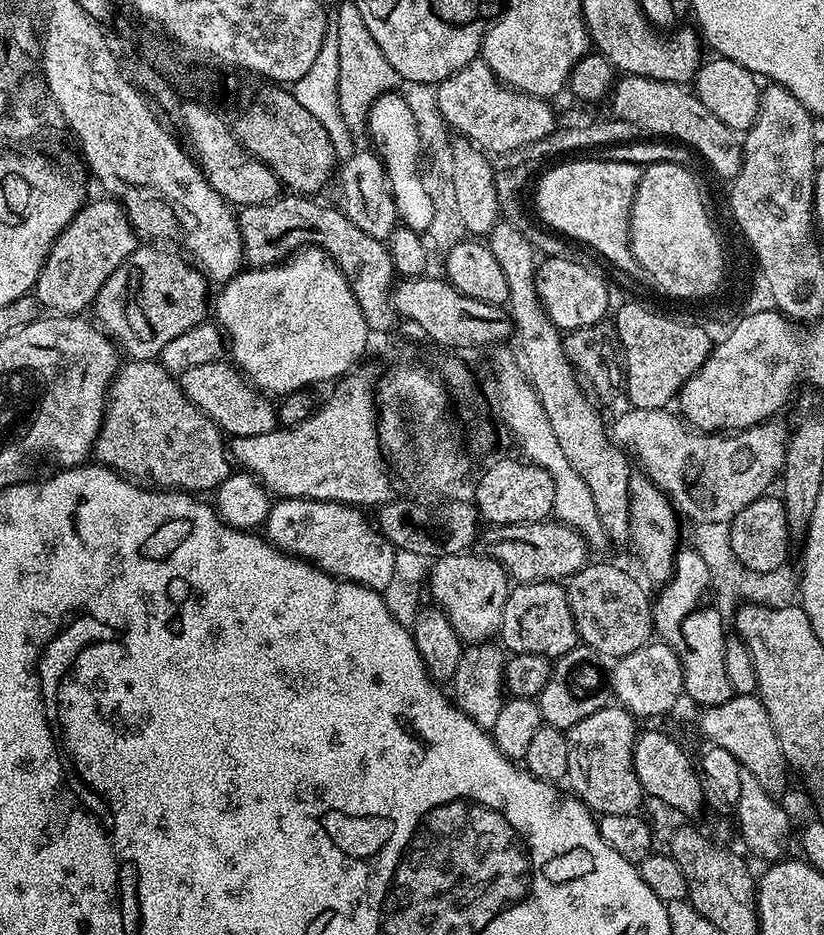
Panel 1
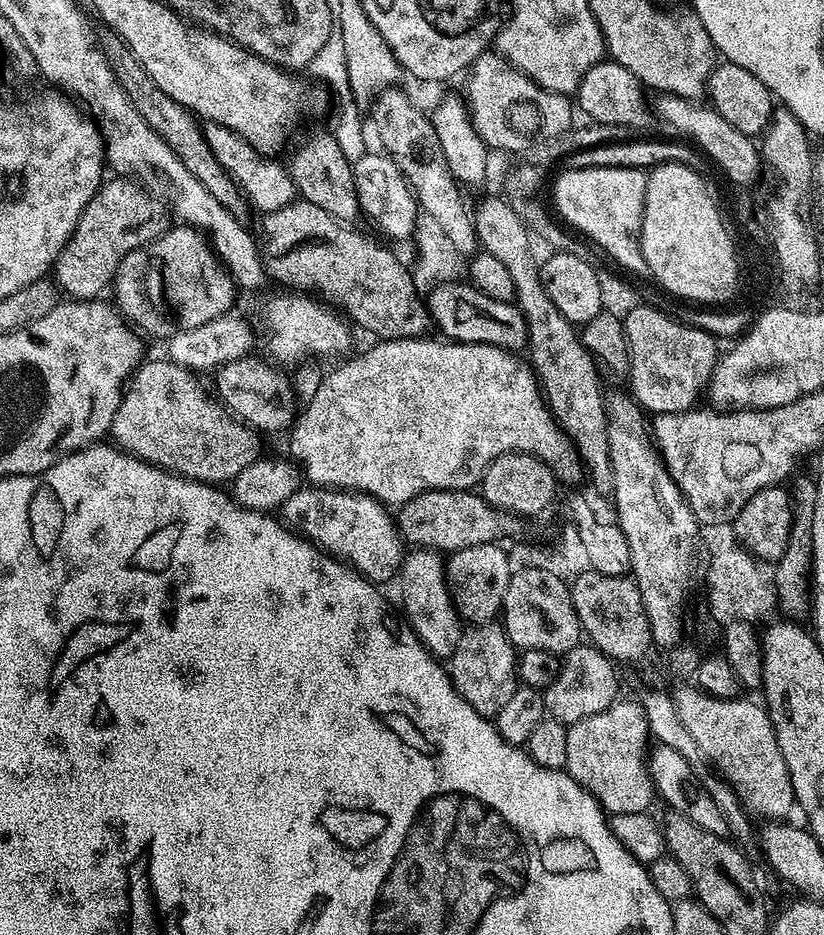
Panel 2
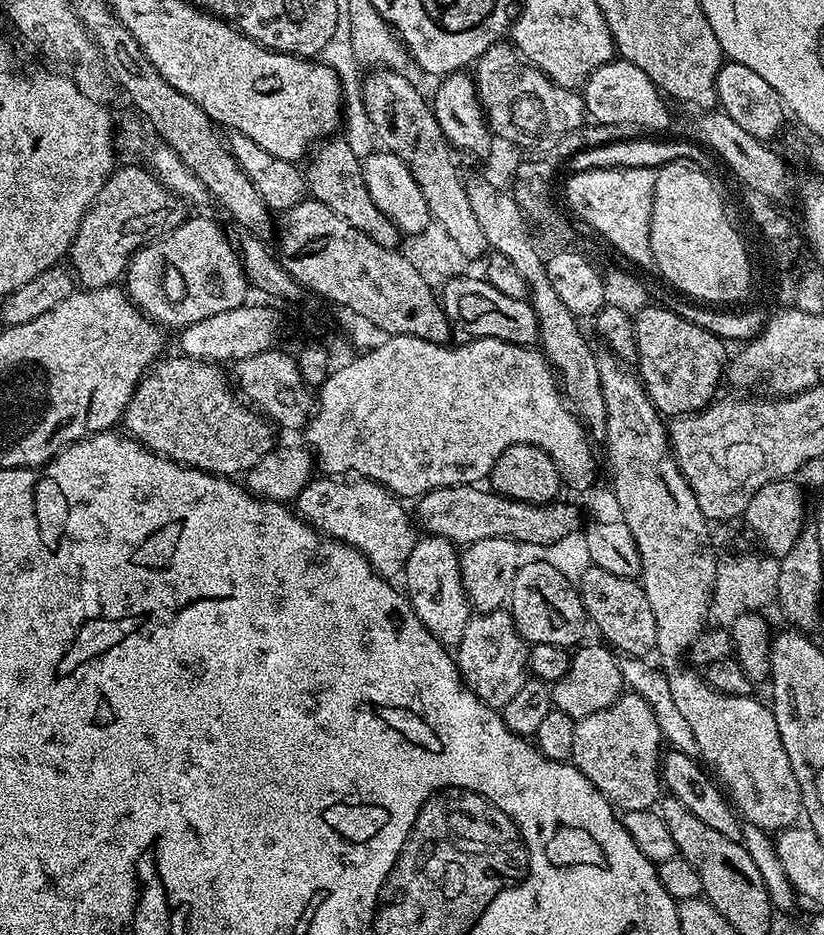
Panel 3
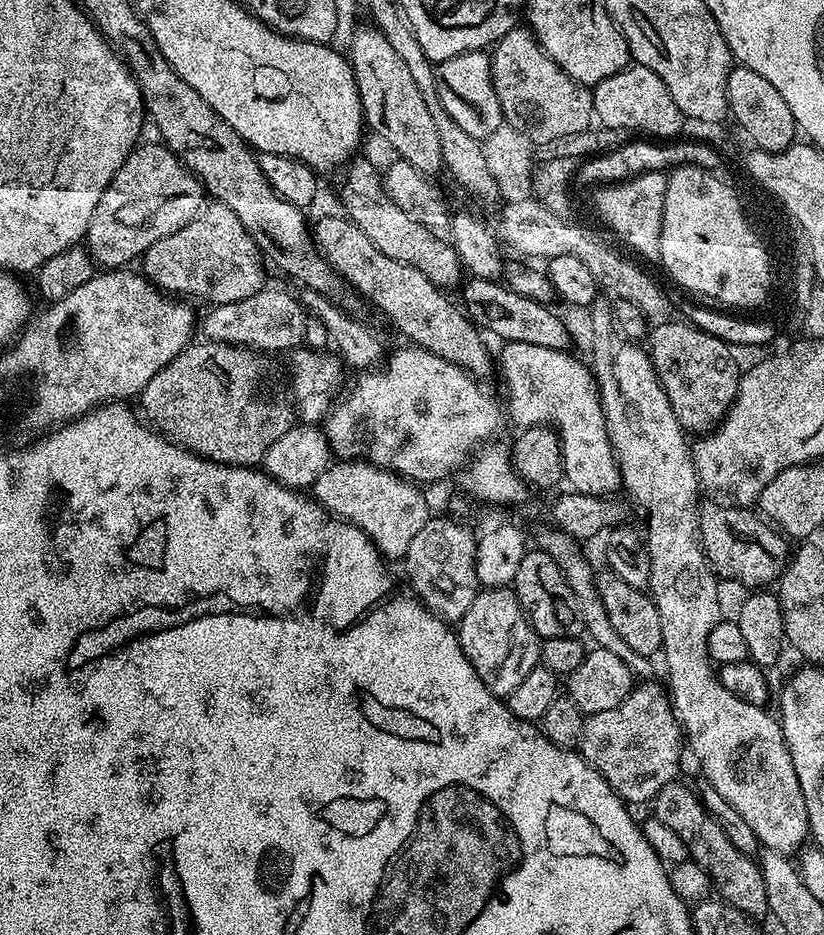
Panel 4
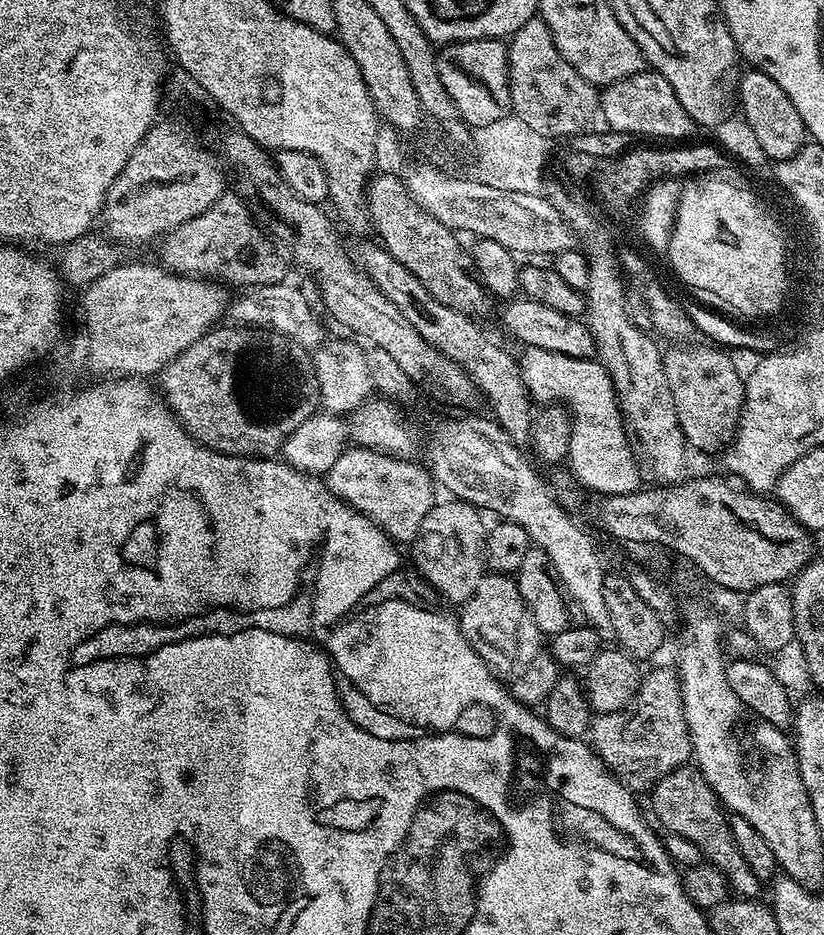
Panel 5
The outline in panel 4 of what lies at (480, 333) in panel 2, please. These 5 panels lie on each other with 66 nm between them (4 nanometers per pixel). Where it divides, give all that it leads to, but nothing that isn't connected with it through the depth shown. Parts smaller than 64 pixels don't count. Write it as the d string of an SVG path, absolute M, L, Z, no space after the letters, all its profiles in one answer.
M469 279L469 284L463 285L464 288L464 304L463 311L469 320L481 329L493 332L496 336L501 336L504 342L530 342L534 346L550 346L551 348L567 349L568 345L568 328L555 316L549 305L539 304L530 298L522 298L522 294L514 294L503 283L495 280L477 280Z

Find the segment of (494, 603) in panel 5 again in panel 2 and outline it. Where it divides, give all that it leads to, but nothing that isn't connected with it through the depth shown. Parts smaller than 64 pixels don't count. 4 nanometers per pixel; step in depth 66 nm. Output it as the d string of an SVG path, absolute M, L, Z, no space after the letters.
M489 622L469 627L465 631L463 638L458 642L458 650L454 650L454 654L447 661L446 667L456 692L462 694L462 698L466 698L466 702L470 702L470 706L474 706L474 710L478 710L478 714L494 718L502 710L502 706L506 706L506 702L510 702L510 698L515 694L518 687L517 659L517 649L513 648L503 627L499 623Z

